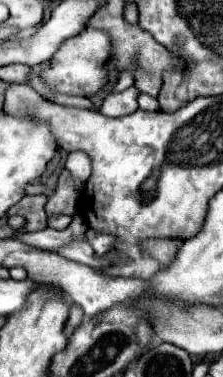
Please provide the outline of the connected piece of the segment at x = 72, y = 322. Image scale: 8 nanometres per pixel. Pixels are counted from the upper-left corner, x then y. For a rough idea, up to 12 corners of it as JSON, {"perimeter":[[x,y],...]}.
{"perimeter":[[77,304],[71,306],[65,336],[69,338],[73,330],[81,324],[83,312]]}

